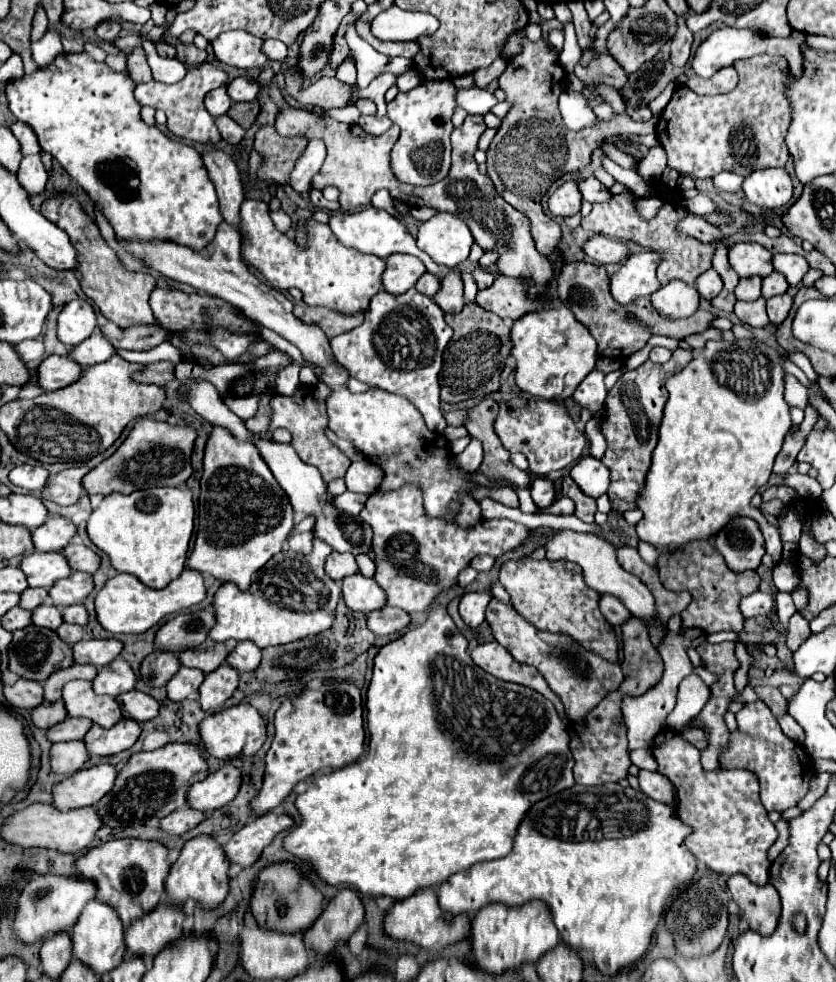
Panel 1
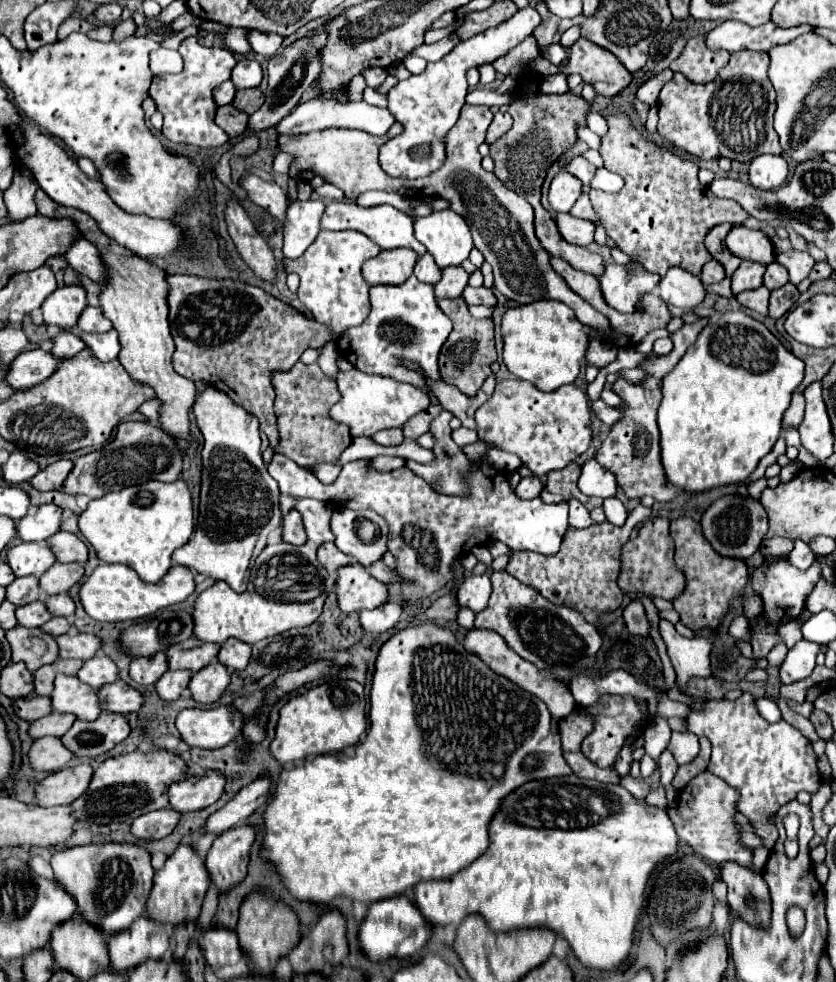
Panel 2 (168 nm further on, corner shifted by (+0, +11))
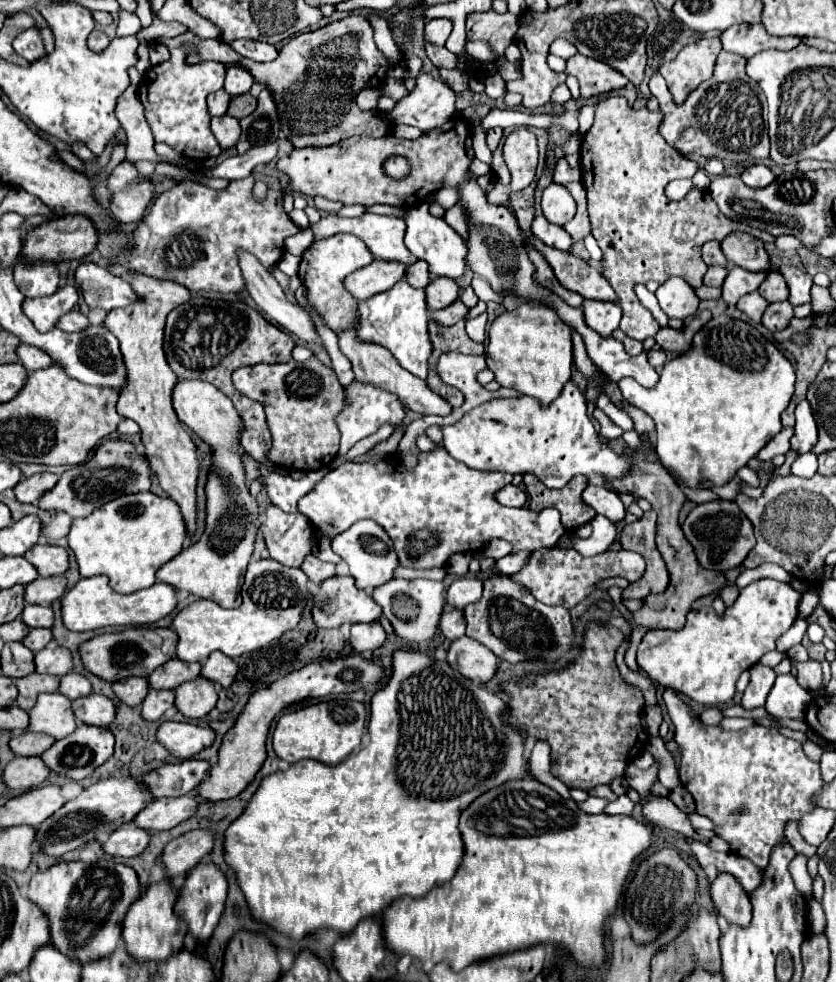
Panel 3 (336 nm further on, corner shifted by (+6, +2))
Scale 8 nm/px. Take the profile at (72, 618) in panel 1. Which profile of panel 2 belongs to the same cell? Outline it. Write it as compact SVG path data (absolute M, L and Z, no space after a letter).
M57 594L57 596L47 596L45 600L47 612L51 616L63 616L63 618L71 618L75 612L75 602L67 596L67 594Z

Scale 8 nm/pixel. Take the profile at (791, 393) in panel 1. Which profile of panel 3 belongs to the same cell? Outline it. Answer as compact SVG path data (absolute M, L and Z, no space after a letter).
M785 427L781 429L763 449L761 453L757 455L757 459L763 459L763 461L769 461L773 459L775 455L785 455L791 447L789 447L789 439L793 437L793 427Z

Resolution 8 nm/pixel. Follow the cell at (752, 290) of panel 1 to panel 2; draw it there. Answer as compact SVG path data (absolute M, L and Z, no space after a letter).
M741 262L741 266L731 274L731 290L737 296L743 290L753 290L763 286L765 266L755 262Z

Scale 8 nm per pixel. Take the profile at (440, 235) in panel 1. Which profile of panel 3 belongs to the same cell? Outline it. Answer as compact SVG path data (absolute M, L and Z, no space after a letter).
M419 203L419 205L409 207L405 223L407 223L405 245L415 253L417 259L423 259L423 261L429 263L431 275L451 277L451 279L459 279L463 275L465 253L467 253L465 239L453 227L449 227L443 219L437 219L433 215L429 215L429 203Z

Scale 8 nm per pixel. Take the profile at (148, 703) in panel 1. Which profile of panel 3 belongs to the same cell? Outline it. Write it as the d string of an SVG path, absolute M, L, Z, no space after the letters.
M91 693L87 697L75 699L73 711L75 711L75 717L87 725L107 727L113 723L113 719L117 715L117 705L107 695Z

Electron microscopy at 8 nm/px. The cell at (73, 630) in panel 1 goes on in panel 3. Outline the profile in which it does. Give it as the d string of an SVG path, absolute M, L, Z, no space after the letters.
M31 629L31 633L23 639L23 645L29 647L31 651L41 651L49 645L49 641L53 639L53 633L51 629Z

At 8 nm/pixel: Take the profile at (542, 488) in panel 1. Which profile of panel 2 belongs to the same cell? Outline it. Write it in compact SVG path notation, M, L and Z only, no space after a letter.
M531 476L531 478L521 478L521 480L519 480L519 484L517 484L517 488L515 488L515 494L517 494L519 498L529 500L529 498L539 496L541 490L543 490L543 486L541 486L539 478Z

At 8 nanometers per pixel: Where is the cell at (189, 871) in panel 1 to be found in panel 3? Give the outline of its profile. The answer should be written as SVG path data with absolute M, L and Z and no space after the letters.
M163 877L157 883L151 883L143 891L143 895L131 905L129 913L125 915L125 921L121 923L123 925L121 935L125 937L127 953L131 957L135 957L137 961L159 963L183 947L187 929L185 929L185 921L181 921L181 917L177 917L177 913L173 909L173 901L177 901L177 887L169 885L169 881L165 881L165 877Z

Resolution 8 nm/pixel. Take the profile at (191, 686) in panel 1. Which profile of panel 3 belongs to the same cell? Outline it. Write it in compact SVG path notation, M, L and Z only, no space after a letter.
M151 689L147 693L147 697L143 699L143 703L141 703L141 707L143 707L141 715L147 721L157 721L169 707L173 707L173 703L175 703L175 693L173 691L169 691L169 689L161 689L161 691Z

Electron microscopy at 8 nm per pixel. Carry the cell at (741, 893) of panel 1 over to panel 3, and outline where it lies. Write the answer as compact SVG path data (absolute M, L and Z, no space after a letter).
M719 873L711 883L711 899L729 923L749 925L752 920L750 896L731 873Z

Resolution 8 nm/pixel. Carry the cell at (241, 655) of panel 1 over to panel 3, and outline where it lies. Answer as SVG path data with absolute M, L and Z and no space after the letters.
M213 651L207 659L207 663L201 669L203 677L209 677L211 681L219 683L221 687L231 687L231 683L235 681L237 675L237 663L231 657L225 657L225 653L217 653Z

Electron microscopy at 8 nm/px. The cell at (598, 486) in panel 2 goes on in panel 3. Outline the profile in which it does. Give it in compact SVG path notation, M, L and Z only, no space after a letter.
M587 485L581 497L589 507L593 507L597 513L609 517L613 523L617 523L625 517L625 507L623 507L619 495L607 487Z

